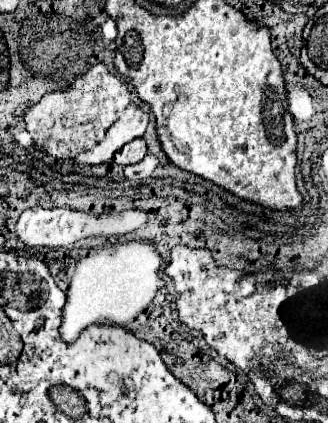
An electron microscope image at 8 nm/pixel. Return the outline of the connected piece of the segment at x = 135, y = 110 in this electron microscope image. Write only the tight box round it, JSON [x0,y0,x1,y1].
[74,105,148,165]

